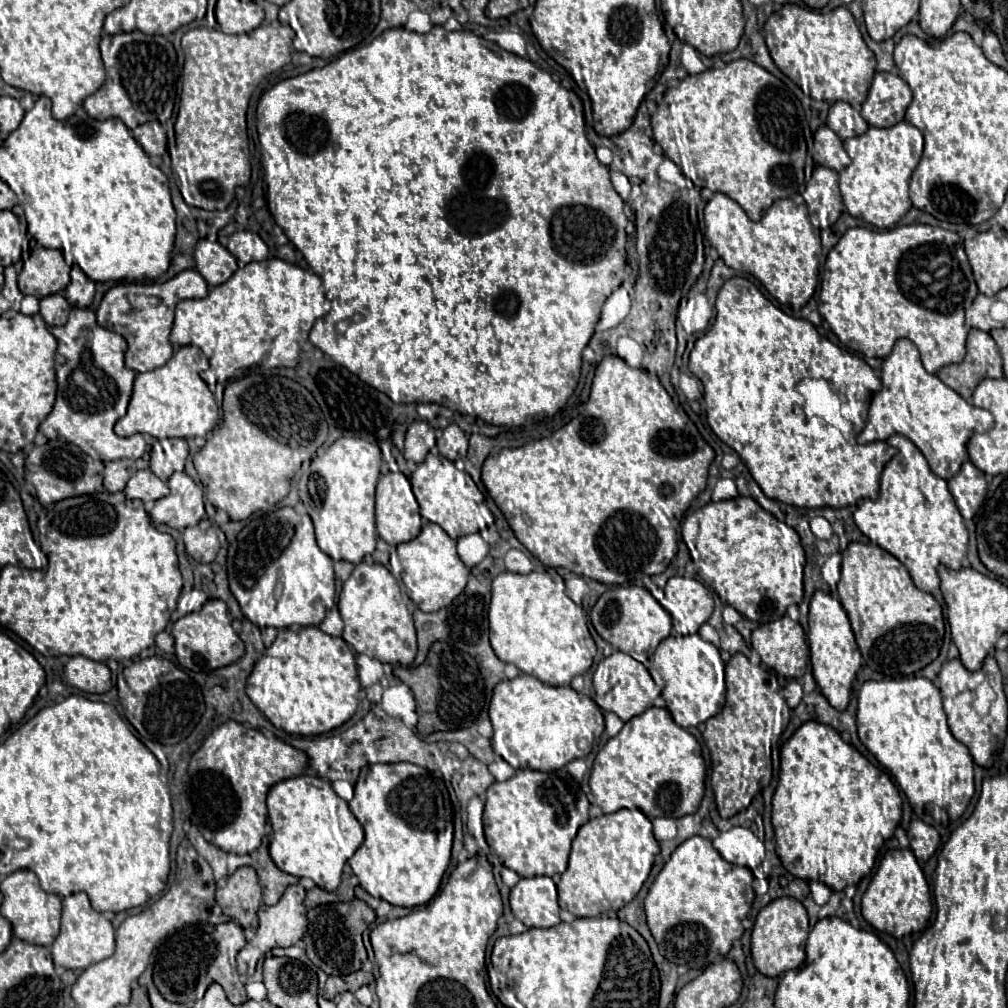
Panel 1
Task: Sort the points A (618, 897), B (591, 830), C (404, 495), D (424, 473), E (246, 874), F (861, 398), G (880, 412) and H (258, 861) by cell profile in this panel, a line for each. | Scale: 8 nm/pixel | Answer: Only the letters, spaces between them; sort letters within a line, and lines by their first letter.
A B
C
D
E
F
G
H

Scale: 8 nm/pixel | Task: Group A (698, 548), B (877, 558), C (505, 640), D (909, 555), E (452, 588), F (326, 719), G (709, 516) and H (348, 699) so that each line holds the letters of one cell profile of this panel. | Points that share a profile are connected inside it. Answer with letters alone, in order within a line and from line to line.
A G
B
C
D
E
F H

